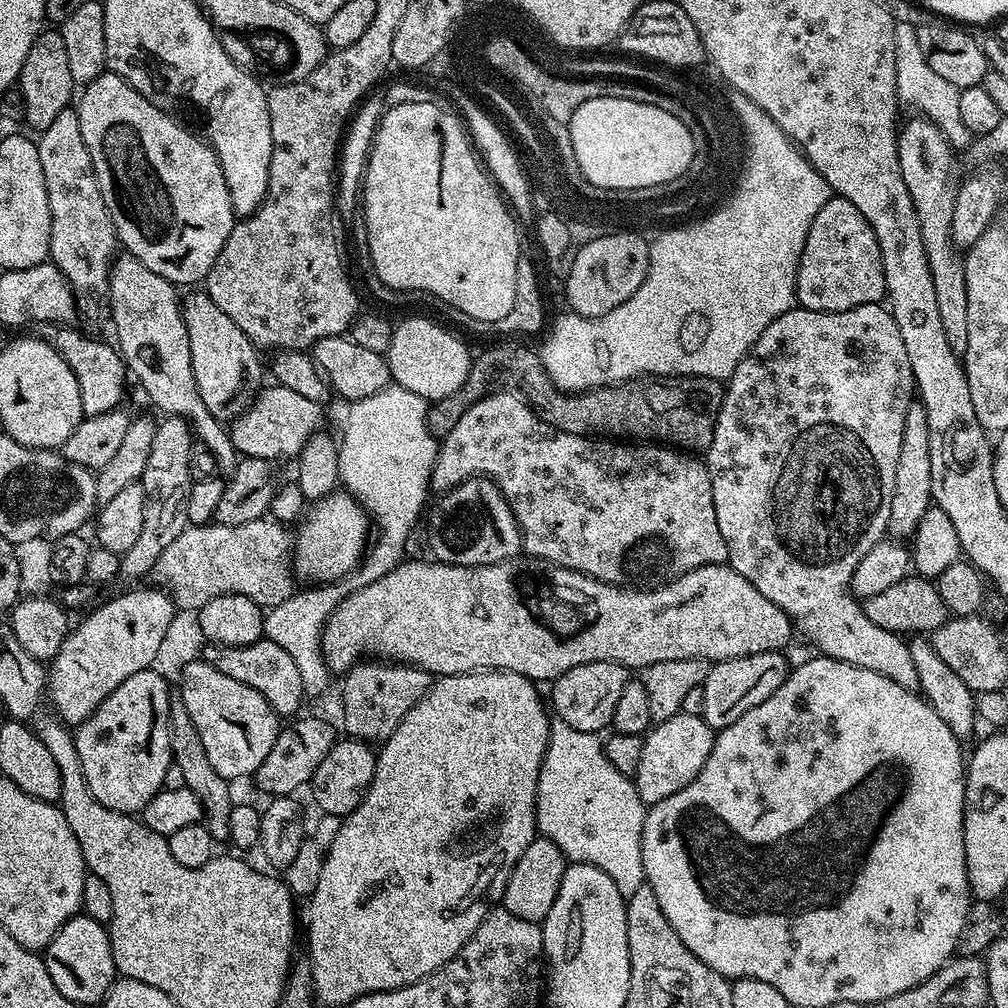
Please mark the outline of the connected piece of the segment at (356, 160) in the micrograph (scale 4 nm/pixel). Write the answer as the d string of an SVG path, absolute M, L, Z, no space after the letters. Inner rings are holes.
M398 82L392 85L390 93L387 95L384 94L380 98L376 98L375 96L374 94L369 95L357 108L349 121L347 130L341 141L341 153L338 157L337 215L341 219L346 220L346 218L352 217L356 212L356 216L350 220L350 230L352 232L352 240L350 236L350 242L351 245L352 242L354 244L356 264L371 296L388 306L412 306L418 300L421 300L421 293L416 291L398 291L396 288L390 288L382 282L380 277L378 277L377 271L374 270L373 259L370 258L369 238L366 234L365 218L362 214L357 214L360 202L360 187L363 181L364 170L367 167L368 154L372 148L372 140L376 135L376 128L389 107L405 105L411 102L425 102L431 105L438 104L440 108L448 108L450 102L434 88L422 88L406 82Z

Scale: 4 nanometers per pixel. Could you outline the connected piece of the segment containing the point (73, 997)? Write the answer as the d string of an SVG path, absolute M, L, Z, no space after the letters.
M77 914L71 920L67 920L60 927L60 933L48 944L43 957L50 970L50 978L54 978L54 986L58 986L58 990L62 990L62 994L66 994L70 1002L78 1002L81 1006L99 1005L118 976L107 927L101 921L90 918L86 914Z

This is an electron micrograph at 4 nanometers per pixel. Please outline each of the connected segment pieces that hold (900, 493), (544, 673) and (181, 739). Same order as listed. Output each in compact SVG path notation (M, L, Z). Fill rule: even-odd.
M914 400L906 410L906 422L902 426L902 450L898 450L898 470L894 474L894 490L890 498L888 532L896 538L911 537L918 522L922 522L922 514L926 514L931 504L930 426L926 422L926 410L923 404Z
M527 554L513 556L511 560L494 562L486 566L458 566L457 564L441 564L435 558L428 560L405 559L394 570L390 570L378 582L370 582L370 586L362 586L354 590L349 596L338 605L330 614L330 618L324 624L324 633L320 639L320 655L328 664L329 673L343 674L354 665L361 663L365 658L383 658L388 662L399 662L401 664L412 664L415 668L421 668L432 673L433 677L442 676L461 676L464 672L479 672L481 670L503 670L505 672L517 672L522 674L530 681L551 682L557 680L566 670L574 670L574 666L582 666L586 662L614 662L621 664L623 668L629 670L643 670L649 668L654 662L674 662L682 658L694 658L695 660L707 660L709 662L719 662L730 658L742 658L750 654L759 652L774 652L783 649L784 643L791 638L794 633L794 621L787 616L766 594L754 590L742 574L738 574L727 563L707 564L701 568L690 570L685 576L680 576L676 580L669 580L668 583L653 587L651 590L641 590L636 586L621 586L618 584L604 584L601 580L596 580L592 576L587 576L581 572L575 572L569 568L563 568L557 564L551 564L549 560L538 560ZM528 576L528 592L520 583ZM544 604L550 610L557 608L564 613L569 608L574 608L577 613L584 612L584 628L577 627L572 632L570 638L562 638L556 632L555 627L544 625L544 620L536 616L536 611Z
M178 696L173 697L170 708L170 728L171 728L171 756L172 763L181 767L181 773L185 776L184 786L199 798L204 810L204 823L213 840L224 842L228 840L230 830L230 810L234 803L232 797L231 783L222 778L217 770L210 763L207 757L206 748L198 736L198 730L194 727L194 722L190 719L190 714L186 711L185 704Z

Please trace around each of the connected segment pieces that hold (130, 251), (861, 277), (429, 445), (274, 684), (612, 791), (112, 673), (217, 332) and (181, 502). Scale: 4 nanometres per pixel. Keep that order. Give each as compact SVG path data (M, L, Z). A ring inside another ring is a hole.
M105 70L101 76L91 80L89 84L83 85L81 92L84 93L81 96L79 93L78 111L82 122L82 138L86 138L86 150L90 150L94 174L98 178L98 186L102 190L102 198L106 202L106 210L114 222L116 239L122 245L123 251L127 255L138 258L138 262L142 262L142 266L146 266L149 270L154 270L154 274L162 274L162 278L166 278L171 284L183 286L183 284L196 284L199 280L201 283L207 277L210 266L214 266L214 258L218 258L218 250L222 250L234 223L230 190L226 186L222 166L218 162L216 151L213 150L211 143L204 141L203 144L194 133L187 132L180 125L183 123L179 119L173 118L169 113L158 110L150 102L146 102L146 98L142 98L142 94L138 94L138 90L131 88L122 77L116 76L110 71Z
M835 194L829 195L826 206L814 214L814 222L810 222L810 234L806 234L806 246L802 246L802 258L796 271L796 304L806 310L841 312L854 310L854 306L881 303L885 296L882 254L878 250L878 238L874 238L870 222L858 214L858 206L854 206L854 202L846 202L846 198Z
M395 386L383 388L378 390L378 394L370 394L370 398L353 400L347 405L348 417L344 420L344 437L339 437L338 440L339 483L368 513L375 528L374 536L382 536L384 531L384 546L390 552L394 552L401 561L406 556L405 547L408 539L411 538L416 523L419 520L421 523L422 513L429 503L428 492L430 493L438 440L428 429L426 422L428 406L429 401L423 400L421 396L410 390Z
M261 638L258 642L241 648L208 646L203 649L202 659L210 666L222 670L222 674L230 674L230 678L238 678L238 682L258 690L258 694L262 694L262 698L270 702L277 717L295 717L301 711L299 708L306 703L302 674L298 674L294 658L290 658L290 654L286 654L286 650L282 650L282 646L278 646L272 640Z
M553 719L548 730L548 749L544 755L542 762L542 770L538 774L538 790L536 791L536 831L539 835L553 840L558 846L558 850L562 850L565 861L573 864L589 864L595 868L601 868L606 874L610 874L610 878L614 878L614 886L618 886L618 890L625 898L634 894L634 890L645 887L644 867L642 866L642 830L644 829L644 813L646 806L642 802L642 798L638 798L638 790L636 789L633 777L622 774L618 770L614 770L614 766L610 762L610 758L606 758L604 753L604 740L595 732L583 732L582 730L574 730L574 726L566 726L566 722Z
M136 586L133 592L128 592L125 596L116 596L113 600L108 600L105 602L101 608L96 608L80 625L73 627L68 633L66 642L62 642L62 650L58 650L58 654L50 662L50 667L46 672L46 696L51 702L56 710L54 710L55 715L59 717L65 725L68 726L78 726L85 720L89 714L104 701L108 695L110 695L114 690L118 690L118 686L122 686L122 682L126 682L126 678L130 678L130 674L138 674L144 668L151 668L157 662L156 655L160 652L160 647L164 644L164 639L168 636L168 627L172 624L172 619L178 615L178 609L176 604L172 601L171 596L168 595L167 591L161 590L159 587L151 586L152 588L140 588L144 586Z
M196 290L182 304L186 334L190 334L190 362L194 366L194 381L197 382L202 400L221 422L231 422L252 404L262 387L260 379L266 372L260 369L260 356L255 344L248 339L227 314L222 314L207 291Z
M164 416L156 425L154 443L150 446L150 458L146 458L146 470L142 470L139 483L144 491L146 506L142 513L142 534L134 541L130 550L122 553L120 576L123 579L140 582L152 571L154 562L162 558L162 550L178 538L189 526L186 502L190 502L193 486L190 474L190 450L194 443L194 433L189 421L181 416Z

